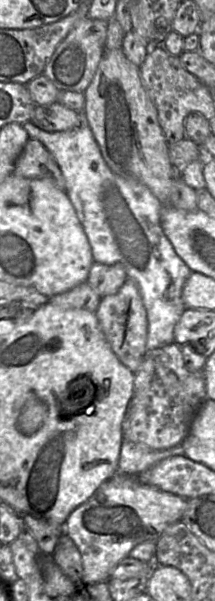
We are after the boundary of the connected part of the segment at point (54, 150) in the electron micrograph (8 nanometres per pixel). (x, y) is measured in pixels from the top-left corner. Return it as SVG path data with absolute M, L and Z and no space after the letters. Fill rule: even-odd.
M32 121L25 122L23 127L28 132L29 138L39 140L59 165L65 180L65 192L87 235L94 261L106 265L122 264L127 278L137 284L148 319L146 354L174 342L175 325L186 309L182 299L182 290L192 270L176 253L162 229L160 212L163 206L160 201L139 180L122 177L109 168L90 126L85 121L78 127L58 132L44 131Z

